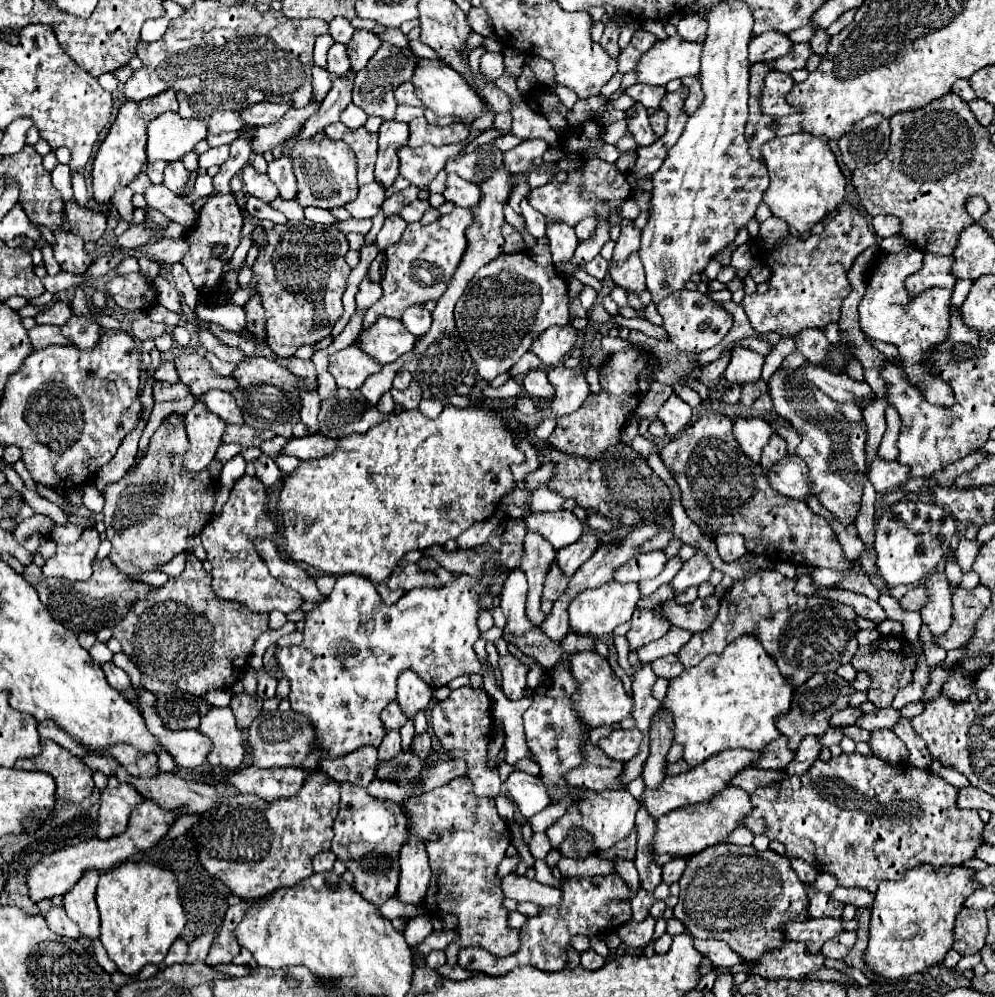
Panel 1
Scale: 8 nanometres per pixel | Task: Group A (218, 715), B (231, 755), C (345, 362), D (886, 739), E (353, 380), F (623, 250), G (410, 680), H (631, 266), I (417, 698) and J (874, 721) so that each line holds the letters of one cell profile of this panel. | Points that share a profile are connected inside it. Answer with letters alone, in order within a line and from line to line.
A B
C E
D
F
G I
H
J

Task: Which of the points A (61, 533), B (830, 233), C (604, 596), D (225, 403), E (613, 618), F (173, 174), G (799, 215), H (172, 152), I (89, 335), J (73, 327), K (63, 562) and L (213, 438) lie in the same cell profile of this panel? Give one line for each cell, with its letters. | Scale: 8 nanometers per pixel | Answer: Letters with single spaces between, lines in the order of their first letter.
A
B
C E
D
F
G
H
I J
K
L

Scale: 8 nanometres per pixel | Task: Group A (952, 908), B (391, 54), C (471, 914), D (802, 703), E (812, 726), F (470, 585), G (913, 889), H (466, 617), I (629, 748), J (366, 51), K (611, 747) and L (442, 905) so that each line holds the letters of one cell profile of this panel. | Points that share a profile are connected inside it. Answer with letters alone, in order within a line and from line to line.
A G
B
C L
D E
F H
I K
J

